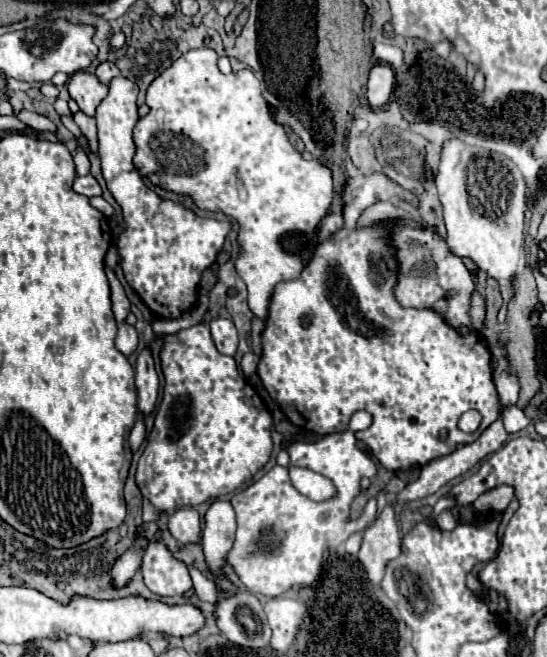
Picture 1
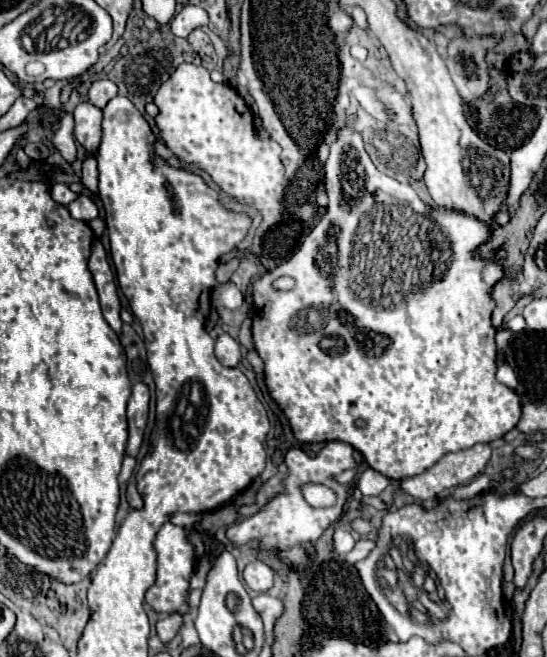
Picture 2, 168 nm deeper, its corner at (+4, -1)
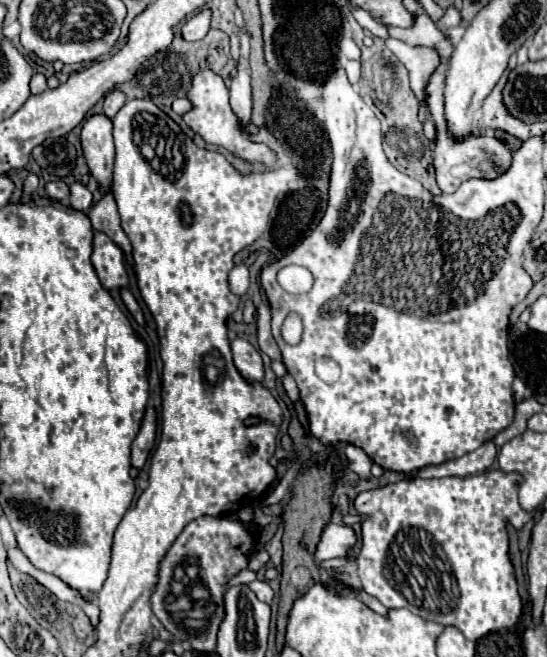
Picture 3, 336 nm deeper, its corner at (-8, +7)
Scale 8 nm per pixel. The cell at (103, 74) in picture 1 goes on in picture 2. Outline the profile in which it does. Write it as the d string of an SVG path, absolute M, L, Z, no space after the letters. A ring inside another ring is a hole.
M96 79L96 81L90 85L88 99L90 99L96 107L104 109L104 105L106 105L116 93L118 93L118 87L116 87L114 81L110 81L110 79Z

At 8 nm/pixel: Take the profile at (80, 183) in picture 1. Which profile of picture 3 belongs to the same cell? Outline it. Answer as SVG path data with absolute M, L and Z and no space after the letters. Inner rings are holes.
M50 181L44 185L44 191L50 199L62 201L62 203L68 199L68 185L64 181Z

